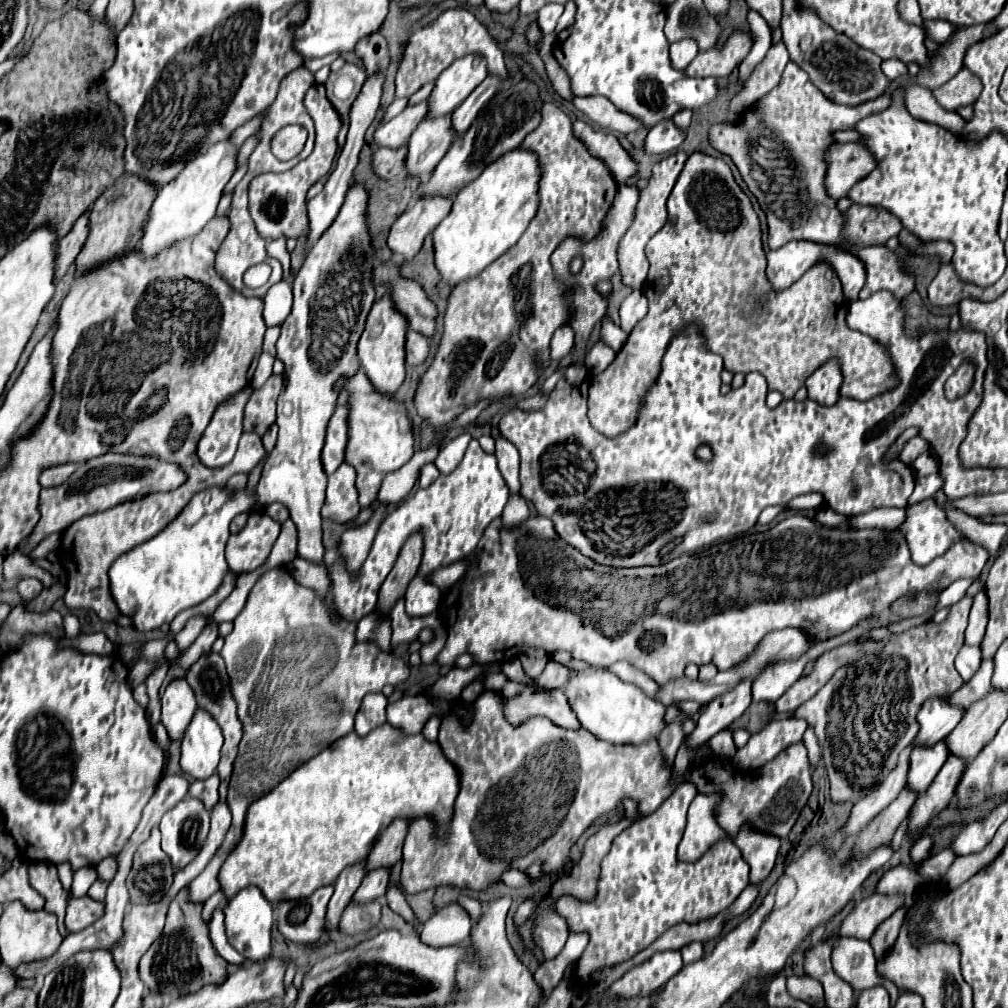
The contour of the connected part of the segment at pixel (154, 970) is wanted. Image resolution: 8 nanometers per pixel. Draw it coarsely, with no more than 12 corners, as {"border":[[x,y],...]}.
{"border":[[186,889],[140,961],[148,989],[194,993],[226,977]]}

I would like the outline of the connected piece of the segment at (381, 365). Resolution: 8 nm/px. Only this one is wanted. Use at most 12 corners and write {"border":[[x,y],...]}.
{"border":[[390,295],[370,309],[358,359],[388,397],[404,381],[404,315]]}

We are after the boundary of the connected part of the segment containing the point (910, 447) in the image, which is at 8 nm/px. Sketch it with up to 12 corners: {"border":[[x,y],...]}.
{"border":[[910,439],[900,453],[900,461],[910,465],[930,449],[924,439]]}

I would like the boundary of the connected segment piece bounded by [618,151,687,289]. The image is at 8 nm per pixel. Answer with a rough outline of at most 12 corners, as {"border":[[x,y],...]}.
{"border":[[687,157],[654,165],[632,227],[620,239],[622,281],[640,289],[646,245],[666,223],[666,199]]}

